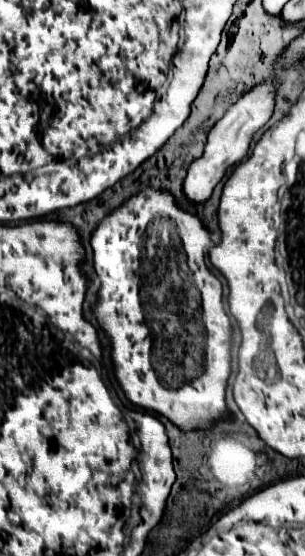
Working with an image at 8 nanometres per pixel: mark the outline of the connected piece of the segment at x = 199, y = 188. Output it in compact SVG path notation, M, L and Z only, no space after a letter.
M270 81L268 85L258 85L256 89L252 89L252 93L246 93L244 97L240 97L238 103L234 103L228 109L228 113L212 127L202 157L192 161L192 165L188 169L188 175L184 179L184 185L182 185L182 191L184 191L184 195L186 195L186 199L190 203L202 205L204 201L208 201L212 191L214 191L214 187L220 183L220 179L226 175L226 171L234 163L244 159L244 155L248 153L252 135L272 117L274 85L276 85L274 81Z

